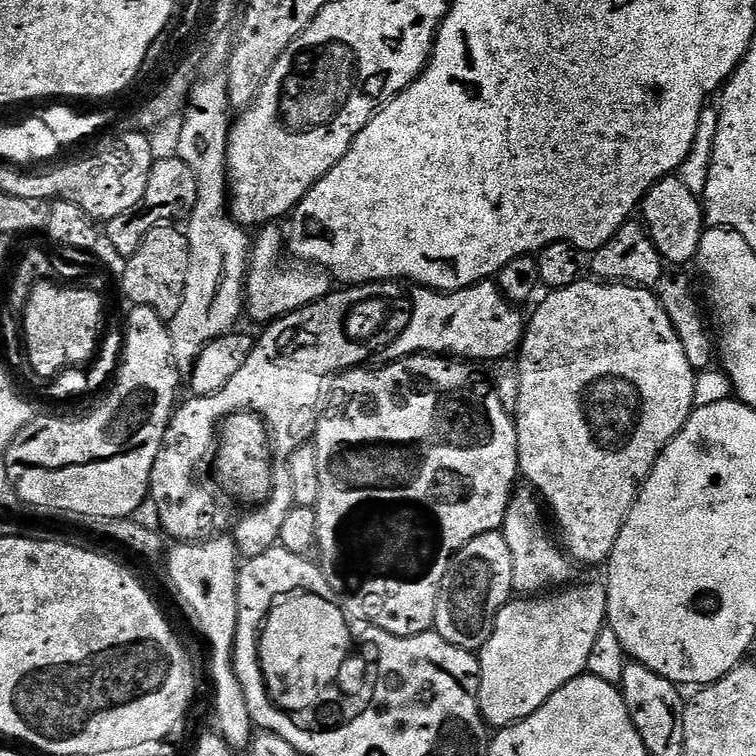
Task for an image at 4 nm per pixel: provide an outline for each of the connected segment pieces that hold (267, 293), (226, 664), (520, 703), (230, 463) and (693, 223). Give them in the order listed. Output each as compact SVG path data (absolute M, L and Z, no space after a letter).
M264 226L255 233L254 243L250 248L244 302L246 316L257 320L260 326L267 326L273 320L305 308L316 300L323 300L334 288L331 275L323 268L305 266L300 262L287 264L284 261L284 252L286 256L286 236L285 233L280 233L276 226Z
M228 534L199 542L180 542L169 547L168 580L176 591L176 600L188 615L196 632L208 643L212 651L212 704L216 707L215 731L231 748L247 749L252 743L254 725L250 718L250 706L246 706L246 694L242 694L242 682L236 673L234 653L238 630L238 578L241 557L236 543Z
M603 583L565 587L555 594L535 598L513 598L494 622L494 630L478 653L480 661L480 713L489 729L509 728L541 708L566 682L585 675L590 662L590 650L598 634L606 627L608 590Z
M240 411L223 421L218 435L216 460L220 463L223 487L233 497L249 500L252 506L259 505L269 497L272 490L274 459L270 442L270 429L254 412Z
M673 174L667 176L666 179L658 181L657 184L647 192L642 201L642 213L643 212L644 217L642 217L642 223L644 227L647 228L648 237L654 242L654 246L659 250L663 260L669 265L691 265L698 254L698 246L700 245L700 239L706 227L706 221L704 219L704 209L701 201L696 194L691 193L690 190L683 185L679 175Z

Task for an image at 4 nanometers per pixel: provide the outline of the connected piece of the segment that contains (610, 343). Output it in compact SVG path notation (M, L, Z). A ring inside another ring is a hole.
M581 278L581 279L578 279L578 280L576 280L576 281L574 281L574 282L573 282L573 284L571 284L571 285L570 285L570 286L566 286L566 287L565 287L565 288L557 288L557 289L555 289L555 290L552 290L552 291L549 291L549 292L548 292L548 293L547 293L547 295L548 295L548 297L546 297L546 298L545 298L545 300L544 300L544 301L542 301L542 302L541 302L541 304L540 304L540 305L538 305L538 306L537 306L537 308L536 308L536 313L534 313L534 314L533 314L533 316L532 316L532 317L531 317L531 316L530 316L530 315L529 315L529 316L528 316L528 317L527 317L527 320L526 320L526 327L525 327L525 329L524 329L524 338L523 338L523 340L521 340L521 341L520 341L520 347L519 347L519 349L518 349L518 363L519 363L519 366L520 366L520 385L519 385L519 386L518 386L518 406L517 406L517 407L516 407L516 410L515 410L515 413L514 413L514 419L515 419L515 421L516 421L516 433L517 433L517 434L518 434L518 462L519 462L519 463L520 463L520 470L519 470L519 475L520 475L520 476L521 476L521 477L523 477L523 479L524 479L524 476L525 476L525 478L526 478L526 479L528 479L528 480L529 480L529 482L530 482L530 483L532 483L532 484L533 484L533 486L532 486L532 485L531 485L531 487L532 487L532 488L533 488L533 489L534 489L534 492L535 492L535 495L536 495L536 496L537 496L537 497L539 497L539 499L540 499L540 500L541 500L541 501L543 501L543 503L544 503L544 504L545 504L545 505L546 505L546 508L547 508L547 511L548 511L548 512L549 512L549 513L550 513L550 516L551 516L551 512L550 512L550 511L552 511L552 516L553 516L553 518L554 518L554 519L556 519L556 524L557 524L557 526L558 526L558 527L560 527L560 532L559 532L559 531L558 531L558 540L559 540L559 543L560 543L560 544L561 544L561 545L562 545L562 547L563 547L563 549L564 549L564 551L565 551L565 552L567 552L567 553L568 553L568 555L569 555L569 557L571 557L571 559L572 559L572 560L573 560L573 561L575 561L575 563L576 563L576 564L577 564L577 565L580 565L580 564L600 564L600 565L603 565L603 564L604 564L604 563L605 563L605 561L607 561L607 558L608 558L608 556L609 556L609 554L610 554L610 553L611 553L611 552L612 552L612 551L613 551L613 550L614 550L614 542L618 542L618 534L619 534L619 533L620 533L620 531L621 531L621 530L622 530L622 526L623 526L623 525L624 525L624 523L625 523L625 522L626 522L626 518L627 518L627 517L628 517L628 515L629 515L629 514L630 514L630 510L631 510L631 509L632 509L632 507L633 507L633 506L634 506L634 502L635 502L635 501L636 501L636 495L638 495L638 493L639 493L639 492L640 492L640 487L641 487L641 486L642 486L642 485L643 485L643 484L644 484L644 483L645 483L645 482L646 482L646 478L647 478L647 477L648 477L648 475L649 475L649 474L650 474L650 470L651 470L651 469L652 469L652 468L653 468L653 467L654 467L654 466L655 466L655 465L656 465L656 459L657 459L657 458L658 458L658 457L660 457L660 455L661 455L661 454L662 454L662 450L663 450L663 449L664 449L664 448L665 448L665 447L666 447L666 446L667 446L667 444L668 444L668 443L669 443L669 442L671 442L671 441L672 441L672 439L673 439L673 438L674 438L674 437L676 437L676 436L677 436L677 435L678 435L678 433L679 433L679 432L680 432L680 431L681 431L681 430L682 430L682 426L683 426L683 425L684 425L684 424L685 424L685 423L686 423L686 421L688 421L688 419L690 419L690 417L691 417L691 416L692 416L692 409L693 409L693 407L694 407L694 382L695 382L695 381L696 381L696 373L697 373L697 369L694 369L694 368L692 368L692 367L691 367L691 366L690 366L690 361L688 361L688 359L686 359L686 350L682 350L682 342L681 342L681 341L680 341L680 339L679 339L679 338L678 338L678 330L677 330L677 329L676 329L676 327L675 327L675 326L674 326L674 322L673 322L673 321L672 321L672 319L671 319L671 318L670 318L670 314L669 314L669 313L668 313L668 311L666 311L666 309L665 309L665 308L664 308L664 303L662 303L662 301L660 301L660 297L659 297L659 295L657 295L657 293L656 293L656 292L655 292L655 291L653 291L653 289L652 289L652 288L651 288L651 287L648 287L648 286L637 286L637 285L635 285L635 284L622 284L622 283L619 283L619 282L601 282L601 281L599 281L599 280L597 280L597 279L595 279L595 278Z

